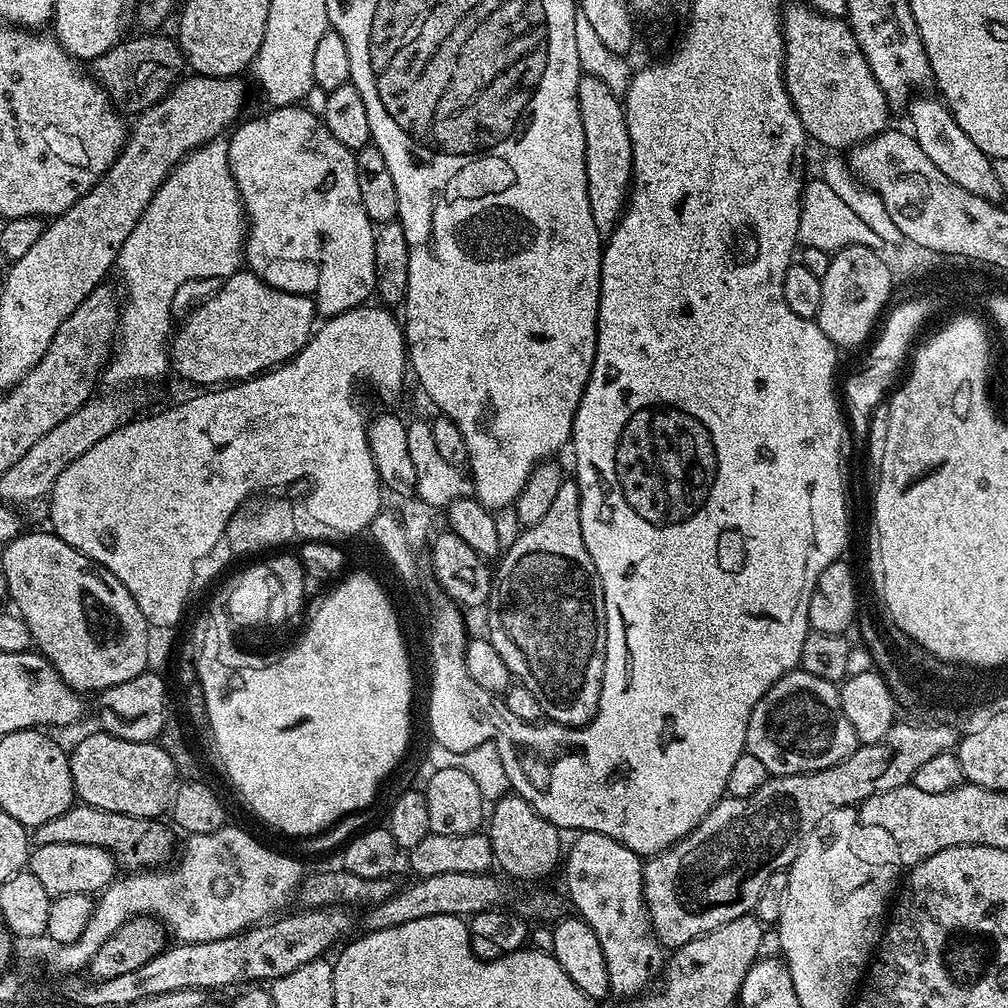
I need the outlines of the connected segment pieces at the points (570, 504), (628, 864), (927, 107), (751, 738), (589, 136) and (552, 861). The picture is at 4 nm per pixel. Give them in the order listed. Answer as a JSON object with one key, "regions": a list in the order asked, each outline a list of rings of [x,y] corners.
{"regions":[[[[565,479],[564,485],[559,488],[558,494],[554,497],[554,503],[546,509],[546,515],[542,522],[529,524],[521,531],[520,536],[511,546],[499,557],[495,565],[494,575],[492,577],[492,589],[488,595],[486,613],[488,612],[488,632],[486,639],[498,650],[502,662],[506,662],[509,673],[534,698],[538,698],[538,706],[541,713],[551,723],[564,724],[567,728],[581,728],[584,724],[592,721],[592,715],[598,710],[598,698],[602,690],[602,674],[604,673],[604,659],[606,658],[606,626],[604,625],[604,591],[600,585],[600,579],[596,577],[596,567],[586,550],[586,542],[582,538],[582,526],[580,525],[580,491],[576,485],[575,479]]],[[[582,832],[575,838],[577,840],[569,848],[567,845],[562,860],[564,884],[568,887],[567,899],[571,907],[572,904],[576,907],[573,908],[575,915],[585,920],[594,934],[598,934],[598,942],[602,942],[602,958],[606,958],[606,970],[610,974],[611,995],[635,997],[661,975],[666,963],[666,952],[660,941],[652,934],[644,936],[650,925],[648,907],[644,904],[641,857],[606,834]]],[[[928,94],[917,95],[907,105],[906,111],[912,119],[910,125],[912,136],[918,142],[918,146],[922,146],[926,158],[930,158],[930,162],[934,162],[934,166],[938,166],[938,170],[942,170],[942,174],[950,178],[950,182],[958,182],[962,190],[970,190],[970,194],[978,194],[978,198],[999,201],[1005,193],[998,182],[996,165],[992,157],[982,154],[982,150],[978,150],[978,146],[970,142],[966,130],[962,130],[962,126],[954,122],[952,112],[943,99],[935,95],[934,97],[924,95]]],[[[797,670],[788,672],[754,706],[750,714],[750,722],[746,726],[746,751],[759,758],[762,766],[772,776],[793,776],[826,770],[826,766],[834,766],[848,757],[858,746],[854,726],[850,726],[850,718],[842,710],[839,687],[826,678],[814,678],[814,674]]],[[[581,75],[578,82],[578,110],[582,118],[582,134],[586,134],[590,214],[594,214],[594,226],[598,226],[600,233],[611,234],[626,211],[632,182],[632,147],[624,121],[622,100],[612,93],[606,82],[600,82],[593,76]]],[[[518,795],[501,796],[491,805],[490,815],[486,820],[486,835],[492,847],[493,861],[498,868],[500,864],[499,871],[505,877],[513,876],[516,880],[538,880],[548,875],[555,866],[557,869],[561,863],[561,829],[539,816],[530,806],[530,802],[526,802]]]]}

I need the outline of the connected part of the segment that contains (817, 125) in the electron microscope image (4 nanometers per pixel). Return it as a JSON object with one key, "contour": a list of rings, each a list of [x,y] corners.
{"contour":[[[789,3],[782,12],[782,23],[784,26],[784,81],[786,82],[786,90],[790,94],[790,102],[794,106],[794,110],[798,114],[798,118],[802,122],[805,133],[809,137],[812,136],[820,144],[825,144],[828,150],[851,150],[856,145],[866,142],[870,138],[874,138],[878,133],[885,131],[889,127],[888,124],[888,111],[890,105],[888,100],[882,94],[882,90],[878,86],[878,82],[874,78],[874,74],[870,70],[870,66],[866,62],[866,58],[862,54],[862,50],[858,46],[858,42],[854,38],[851,28],[841,17],[838,16],[823,16],[821,12],[816,12],[813,8],[809,7],[807,3],[801,4]]]}

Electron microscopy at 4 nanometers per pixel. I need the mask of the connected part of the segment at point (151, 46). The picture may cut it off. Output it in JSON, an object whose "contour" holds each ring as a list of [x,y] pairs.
{"contour":[[[139,34],[133,40],[121,39],[106,54],[91,61],[90,68],[96,81],[108,92],[113,104],[121,113],[139,114],[154,106],[176,84],[186,72],[184,51],[175,39],[162,34]]]}

